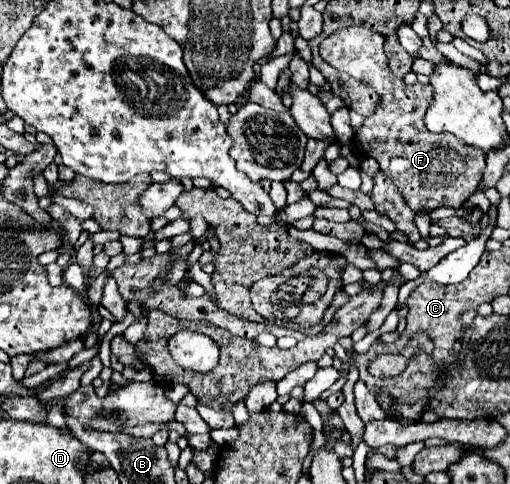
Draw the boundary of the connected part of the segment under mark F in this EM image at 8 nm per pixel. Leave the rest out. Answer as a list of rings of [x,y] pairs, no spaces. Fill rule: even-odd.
[[[341,28],[321,42],[321,58],[339,72],[347,72],[363,84],[375,88],[381,96],[373,116],[365,118],[357,134],[355,146],[363,156],[371,156],[403,194],[413,212],[435,210],[441,206],[461,208],[463,202],[477,190],[487,152],[469,148],[453,134],[433,134],[425,128],[425,110],[431,106],[433,90],[429,84],[407,86],[403,78],[393,76],[383,52],[383,36],[367,28]]]

